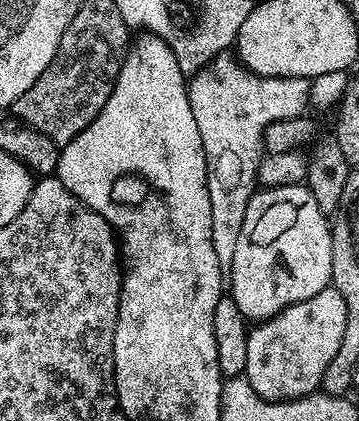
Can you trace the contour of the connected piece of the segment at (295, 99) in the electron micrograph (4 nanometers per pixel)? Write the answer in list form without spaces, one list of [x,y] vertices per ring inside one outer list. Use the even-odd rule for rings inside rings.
[[[231,52],[219,53],[208,65],[191,74],[187,82],[190,111],[198,122],[198,135],[202,135],[202,147],[208,164],[208,190],[210,191],[210,239],[214,255],[218,255],[221,270],[232,268],[238,234],[242,231],[242,219],[246,219],[246,207],[250,203],[256,185],[256,168],[264,156],[264,132],[270,123],[278,119],[301,116],[309,108],[311,80],[307,77],[263,77],[241,65]]]

